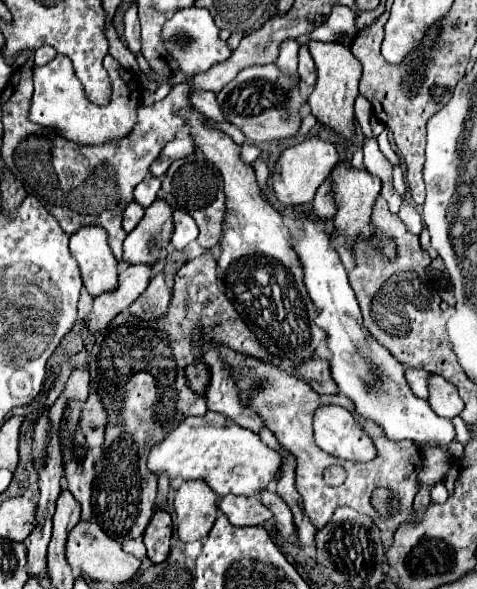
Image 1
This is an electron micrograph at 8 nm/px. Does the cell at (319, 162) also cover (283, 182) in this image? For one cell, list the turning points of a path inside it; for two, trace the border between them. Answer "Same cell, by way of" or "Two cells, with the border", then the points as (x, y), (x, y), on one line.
Same cell, by way of (301, 170)

